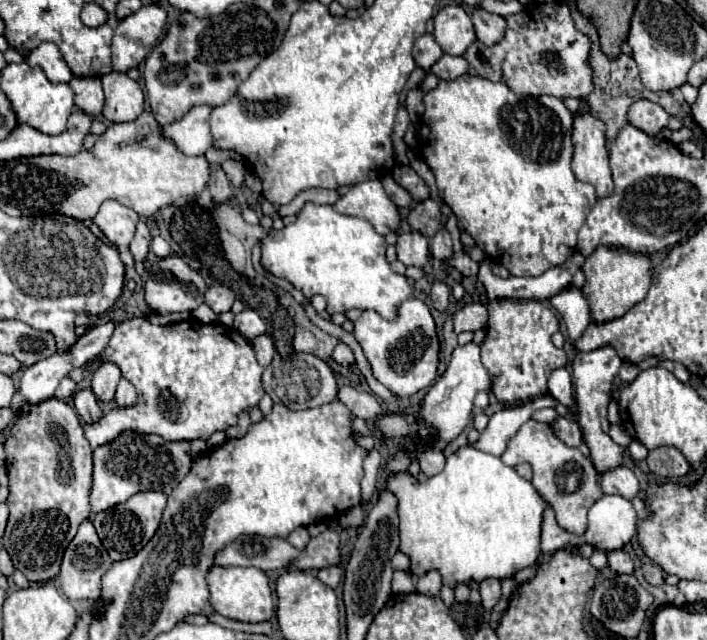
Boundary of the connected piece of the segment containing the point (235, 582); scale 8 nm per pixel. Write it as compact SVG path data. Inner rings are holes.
M215 567L207 575L209 587L209 603L223 617L245 621L245 623L261 623L269 621L273 615L273 595L269 587L269 579L261 569L255 567Z

